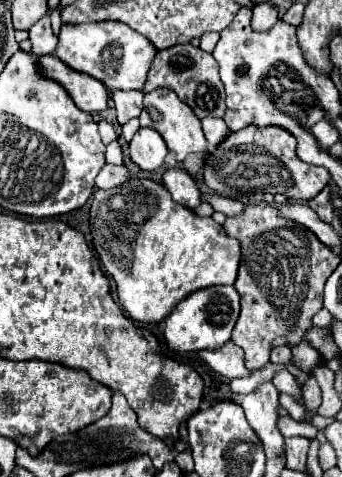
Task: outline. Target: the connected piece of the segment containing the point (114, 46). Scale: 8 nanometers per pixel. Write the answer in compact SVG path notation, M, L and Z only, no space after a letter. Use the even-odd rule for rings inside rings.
M96 22L80 26L62 26L56 56L72 70L88 74L104 84L108 94L118 90L142 90L156 48L122 22Z

